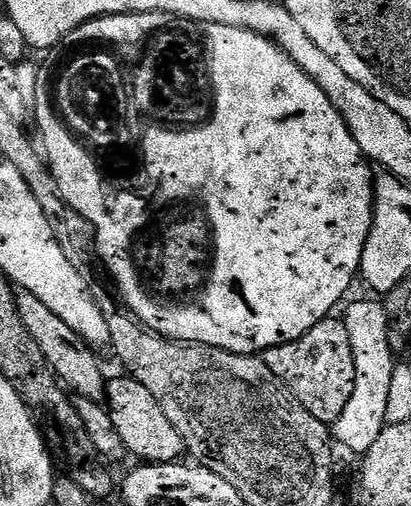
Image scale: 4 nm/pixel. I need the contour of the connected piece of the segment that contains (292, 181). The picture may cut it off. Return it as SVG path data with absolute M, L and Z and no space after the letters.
M217 24L217 30L213 30L213 74L217 74L217 94L221 94L221 106L217 106L217 122L213 122L213 126L209 126L209 130L197 130L197 134L161 134L161 130L157 130L157 134L149 134L149 142L145 142L145 154L149 154L149 174L153 174L153 198L145 198L144 193L136 190L114 192L114 190L109 190L109 186L101 186L101 178L97 178L97 170L93 170L93 162L89 162L89 158L85 158L85 154L81 154L81 150L77 150L77 146L73 146L73 138L69 138L69 134L65 134L65 130L61 130L61 126L57 126L57 122L53 122L53 110L49 110L49 94L45 94L45 90L49 90L49 86L37 86L35 88L37 130L41 133L42 143L40 142L40 145L43 147L43 154L48 161L49 168L53 171L55 180L59 184L59 192L67 200L67 204L71 204L71 208L75 208L75 212L79 212L93 225L95 254L97 250L102 264L105 265L106 272L117 281L118 291L116 290L116 293L119 295L124 309L128 310L148 330L153 331L155 334L161 334L165 338L170 338L172 342L194 342L204 346L223 348L227 352L257 356L273 346L290 342L296 338L302 338L311 328L315 328L315 324L319 324L323 319L330 317L336 311L333 309L337 305L339 305L338 307L342 305L341 297L348 292L349 285L353 282L353 277L355 279L358 277L364 245L367 244L368 234L372 232L375 170L367 161L365 154L359 148L359 144L355 144L355 136L351 136L343 116L335 108L335 104L327 98L327 92L323 92L323 88L319 88L319 84L315 84L315 80L311 80L311 76L307 76L307 72L303 72L303 68L299 68L299 64L295 64L292 56L278 46L272 38L264 38L263 35L256 34L253 30L244 30L239 26Z

